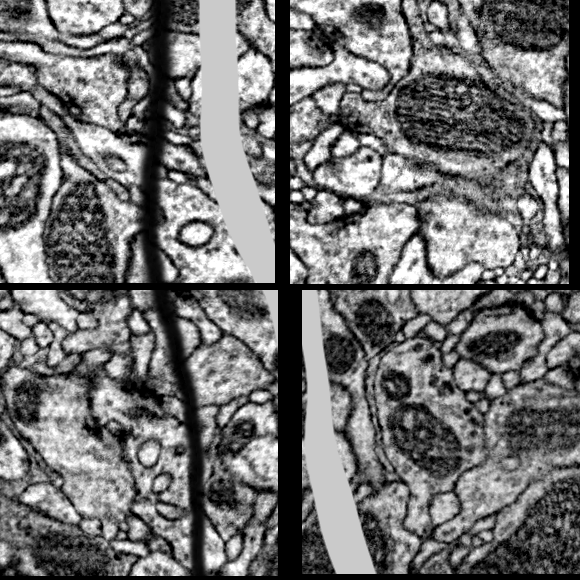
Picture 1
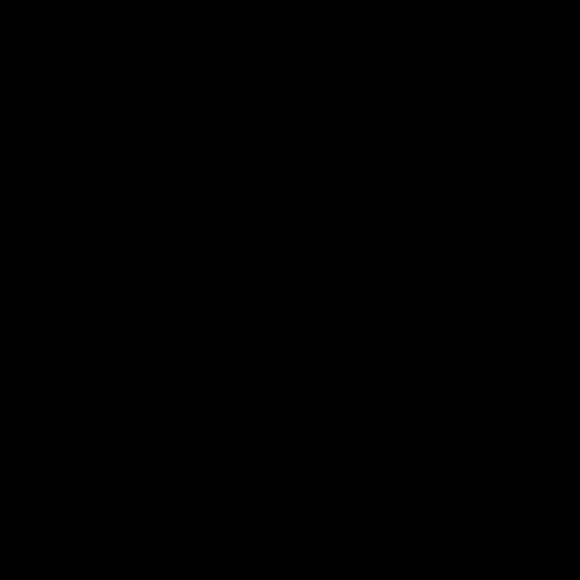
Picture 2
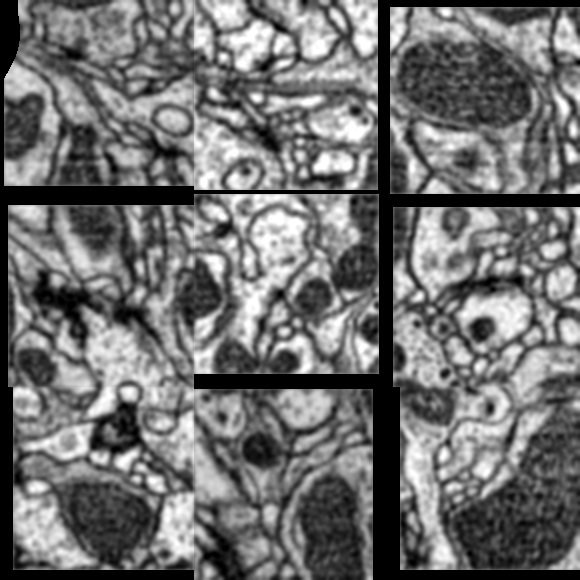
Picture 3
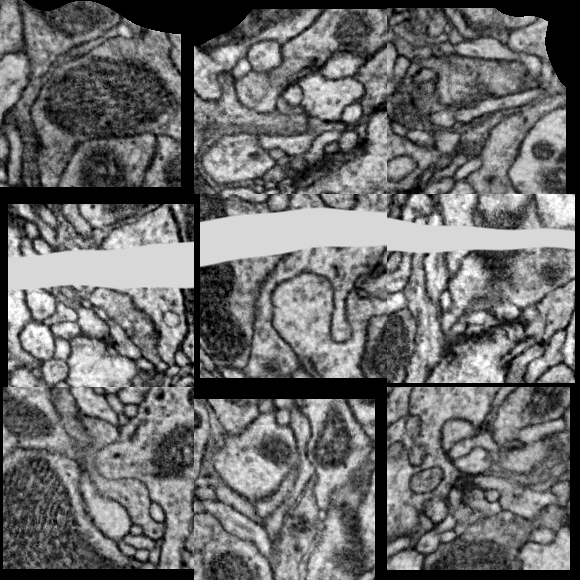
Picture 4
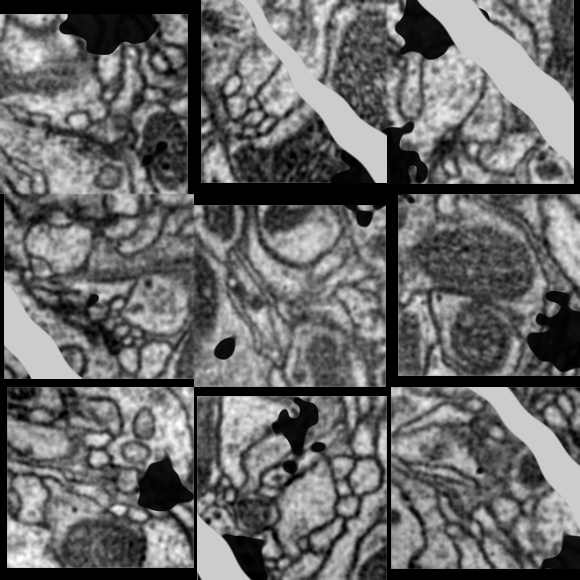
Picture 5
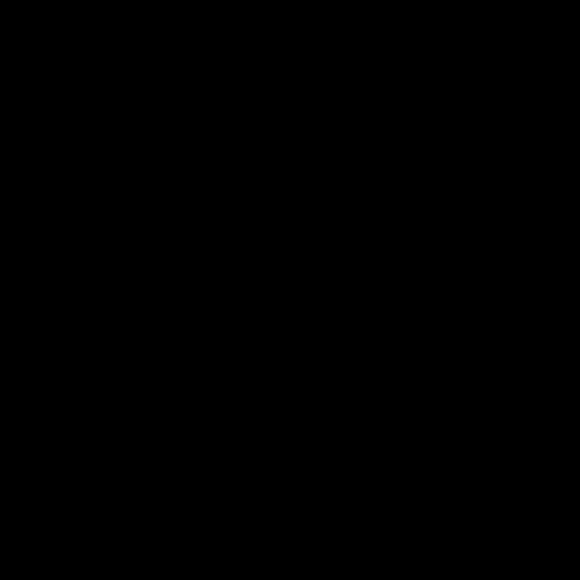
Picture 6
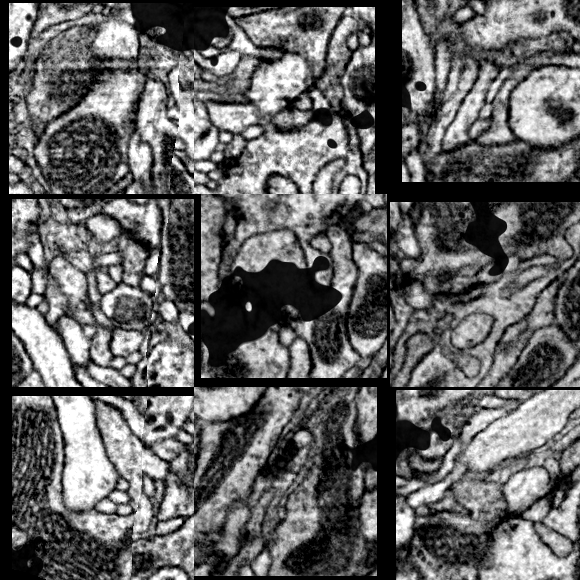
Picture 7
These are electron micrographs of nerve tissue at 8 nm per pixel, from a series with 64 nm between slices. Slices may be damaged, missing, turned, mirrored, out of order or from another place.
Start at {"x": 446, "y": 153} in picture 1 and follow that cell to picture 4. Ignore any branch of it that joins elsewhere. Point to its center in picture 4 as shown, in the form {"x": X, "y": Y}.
{"x": 131, "y": 86}

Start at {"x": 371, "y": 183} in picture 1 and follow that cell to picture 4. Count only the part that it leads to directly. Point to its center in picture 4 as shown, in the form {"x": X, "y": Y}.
{"x": 235, "y": 158}

